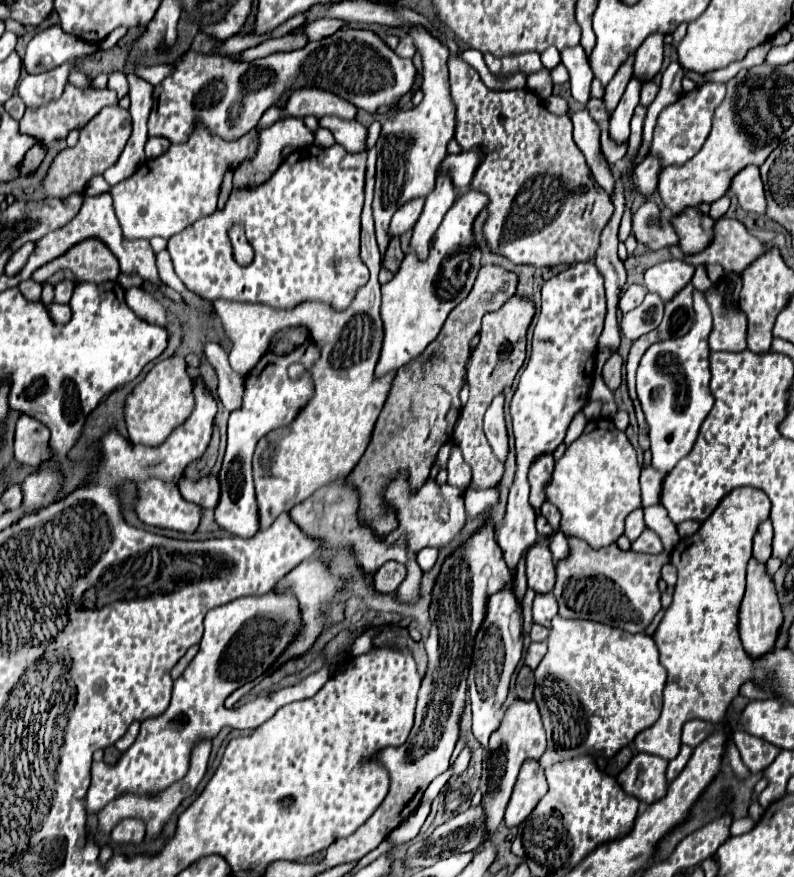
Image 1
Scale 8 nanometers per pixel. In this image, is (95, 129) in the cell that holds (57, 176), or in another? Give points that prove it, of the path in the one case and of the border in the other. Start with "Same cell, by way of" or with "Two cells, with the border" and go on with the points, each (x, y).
Same cell, by way of (89, 153)

